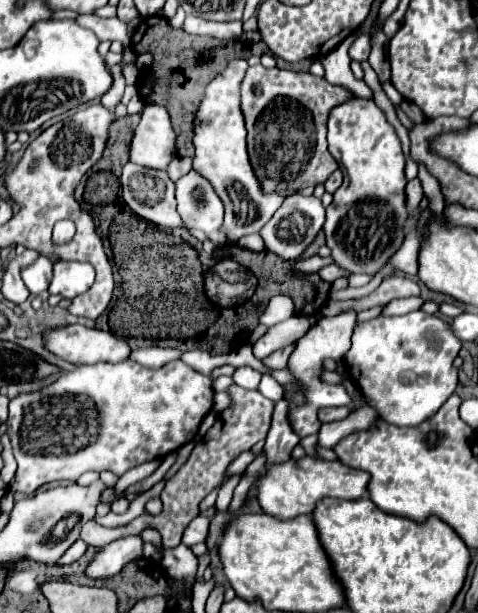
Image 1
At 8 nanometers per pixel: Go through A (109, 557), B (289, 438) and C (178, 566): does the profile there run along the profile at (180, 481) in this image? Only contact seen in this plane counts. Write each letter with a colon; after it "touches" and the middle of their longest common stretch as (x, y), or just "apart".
A: touches (120, 538)
B: touches (271, 421)
C: touches (172, 547)

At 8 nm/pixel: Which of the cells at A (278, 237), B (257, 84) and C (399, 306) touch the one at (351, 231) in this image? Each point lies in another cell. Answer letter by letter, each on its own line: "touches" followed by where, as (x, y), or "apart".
A: touches (324, 219)
B: touches (327, 131)
C: apart

